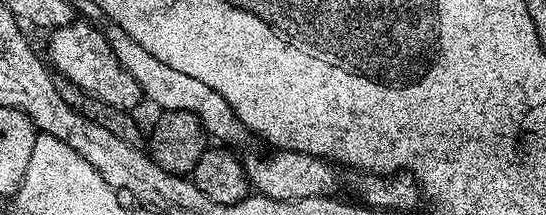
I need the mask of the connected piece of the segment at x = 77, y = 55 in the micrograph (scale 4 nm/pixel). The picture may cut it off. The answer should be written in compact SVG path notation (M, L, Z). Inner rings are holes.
M75 19L70 24L53 30L50 37L50 57L48 61L61 76L67 77L76 87L80 87L89 96L100 99L112 107L120 107L127 111L137 110L138 101L143 100L140 87L128 71L122 69L122 64L110 50L110 44L105 32L95 27L85 19Z

